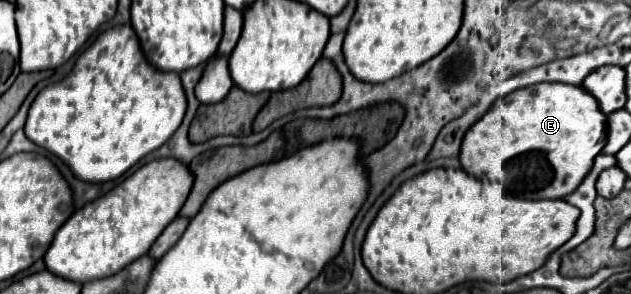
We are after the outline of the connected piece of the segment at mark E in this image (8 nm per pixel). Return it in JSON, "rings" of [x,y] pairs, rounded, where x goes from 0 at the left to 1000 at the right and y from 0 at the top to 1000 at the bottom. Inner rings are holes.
{"rings":[[[857,279],[810,313],[800,333],[791,333],[778,361],[778,374],[740,442],[727,544],[734,578],[746,599],[788,612],[819,673],[895,673],[924,619],[924,605],[940,565],[940,537],[956,510],[959,483],[962,388],[949,367],[949,347],[927,299],[902,293],[892,279]]]}

